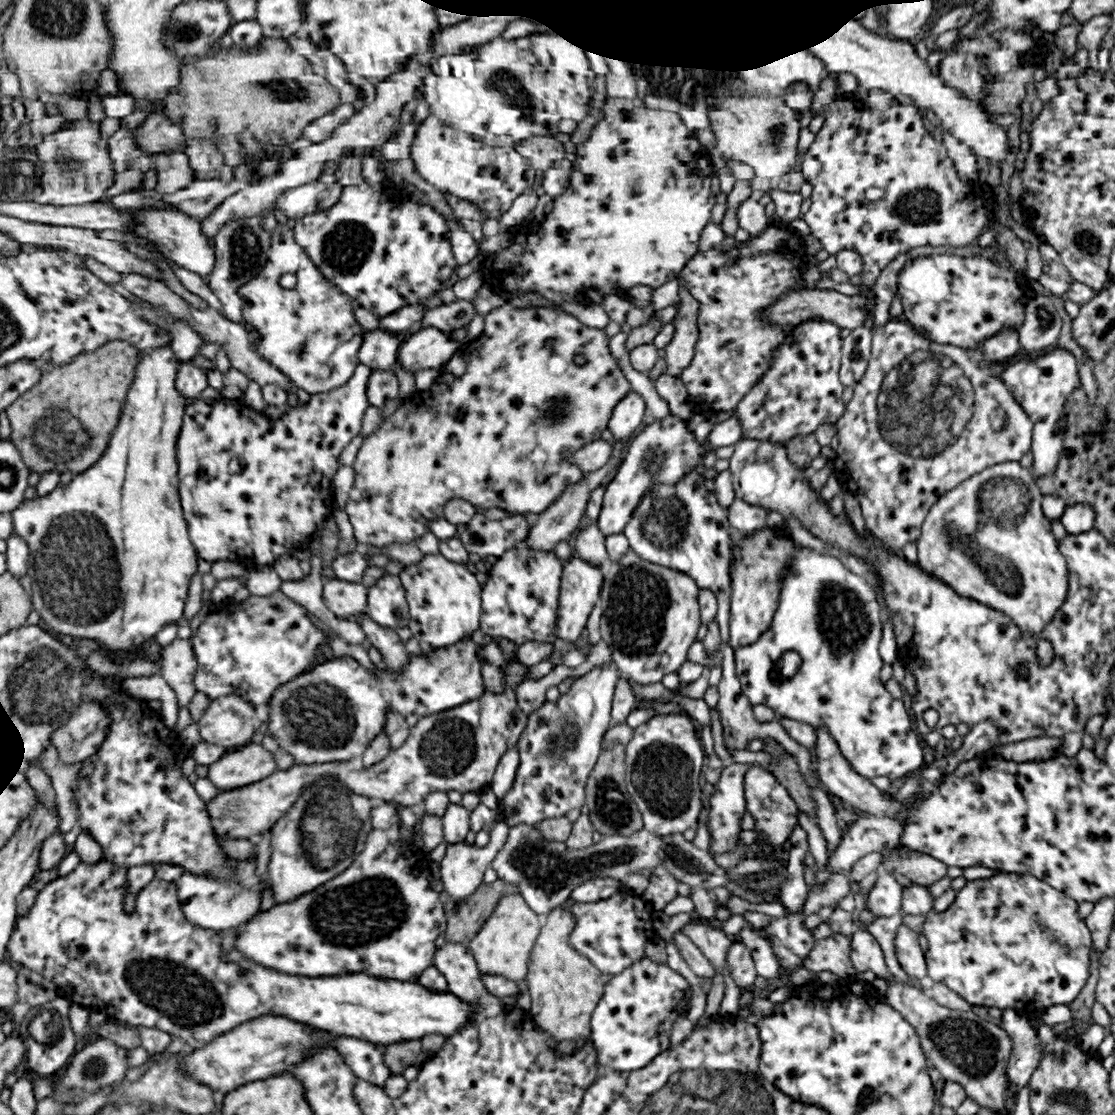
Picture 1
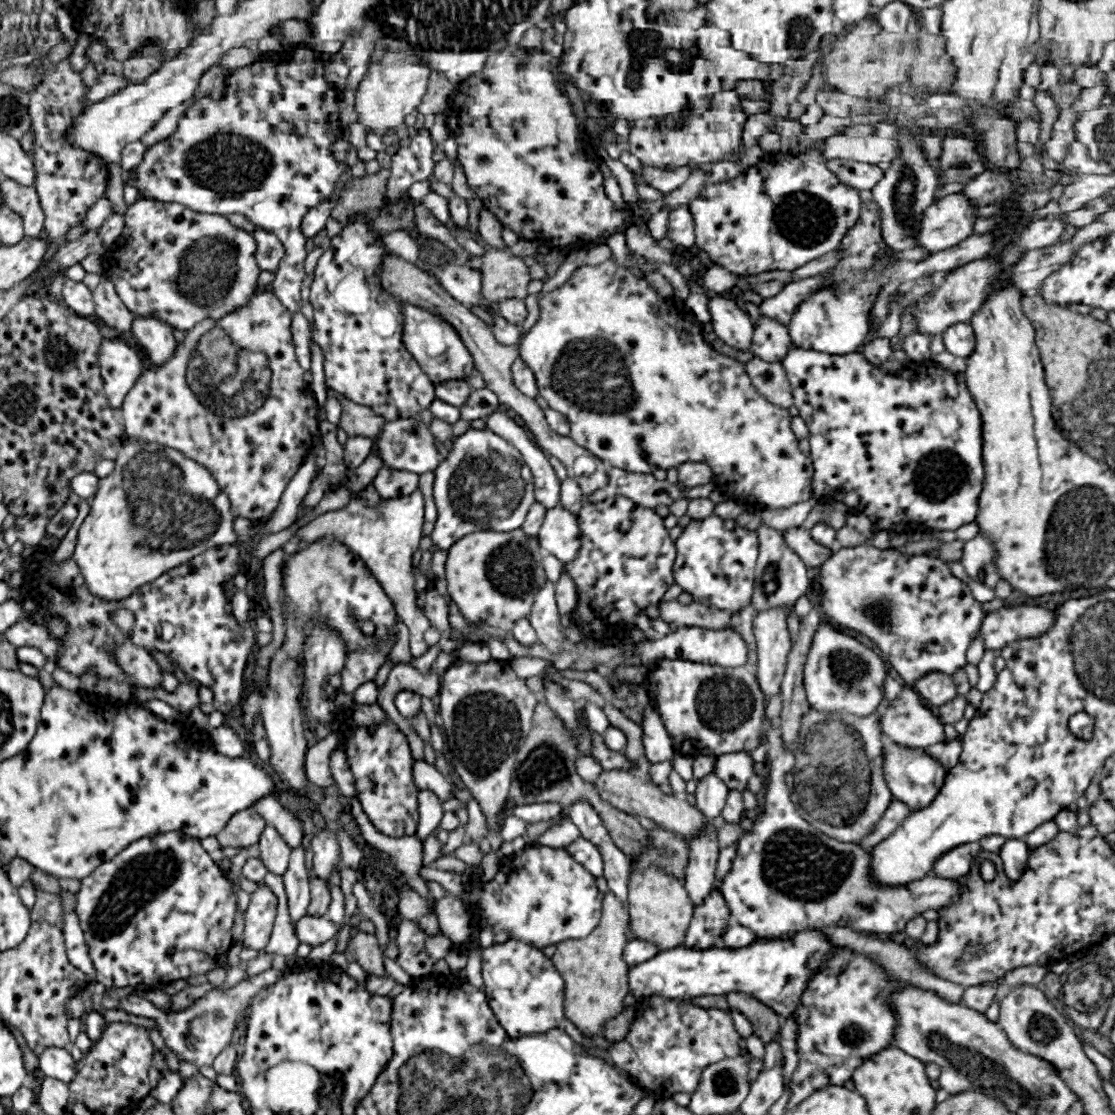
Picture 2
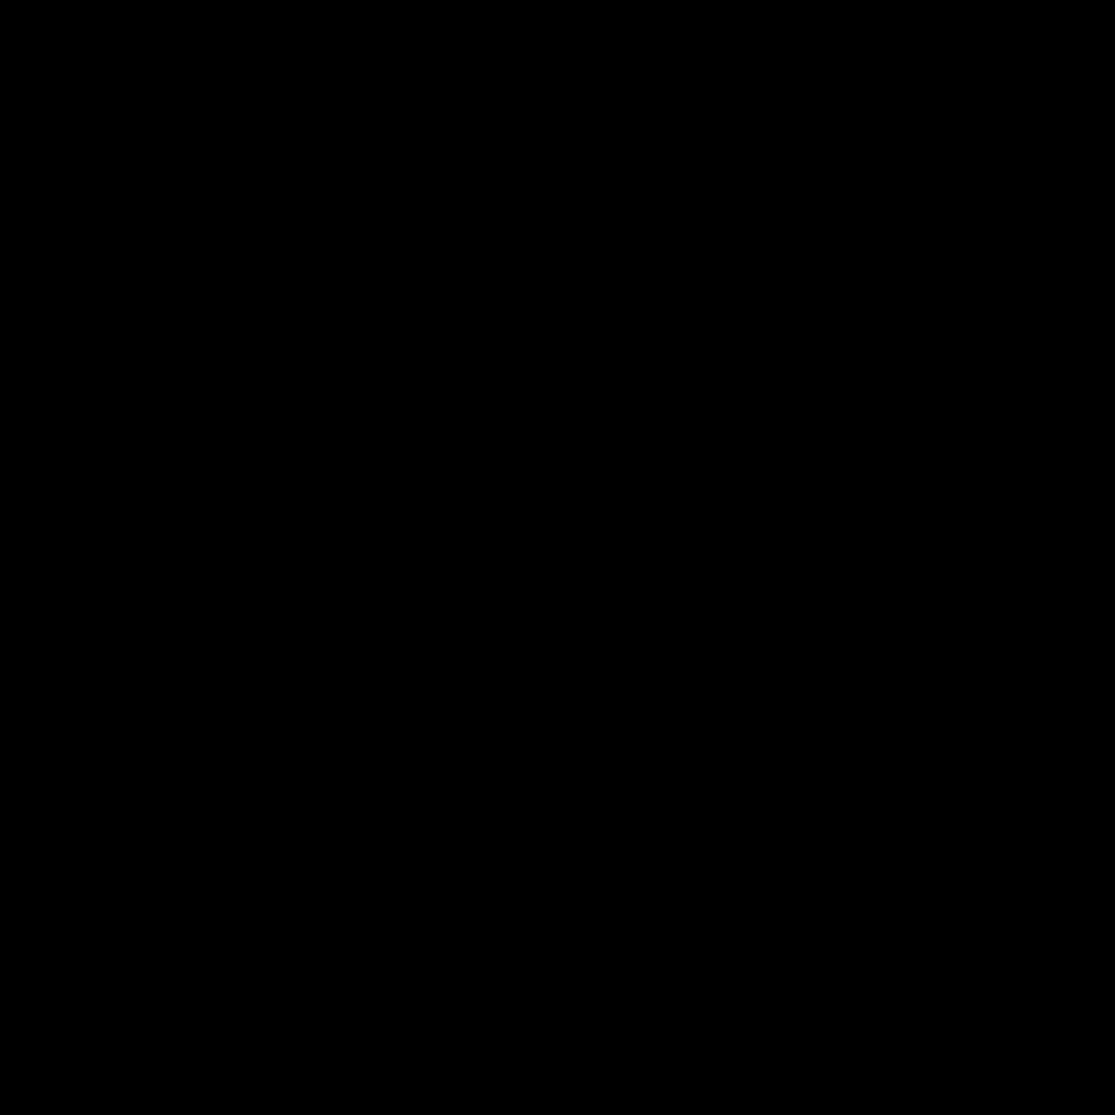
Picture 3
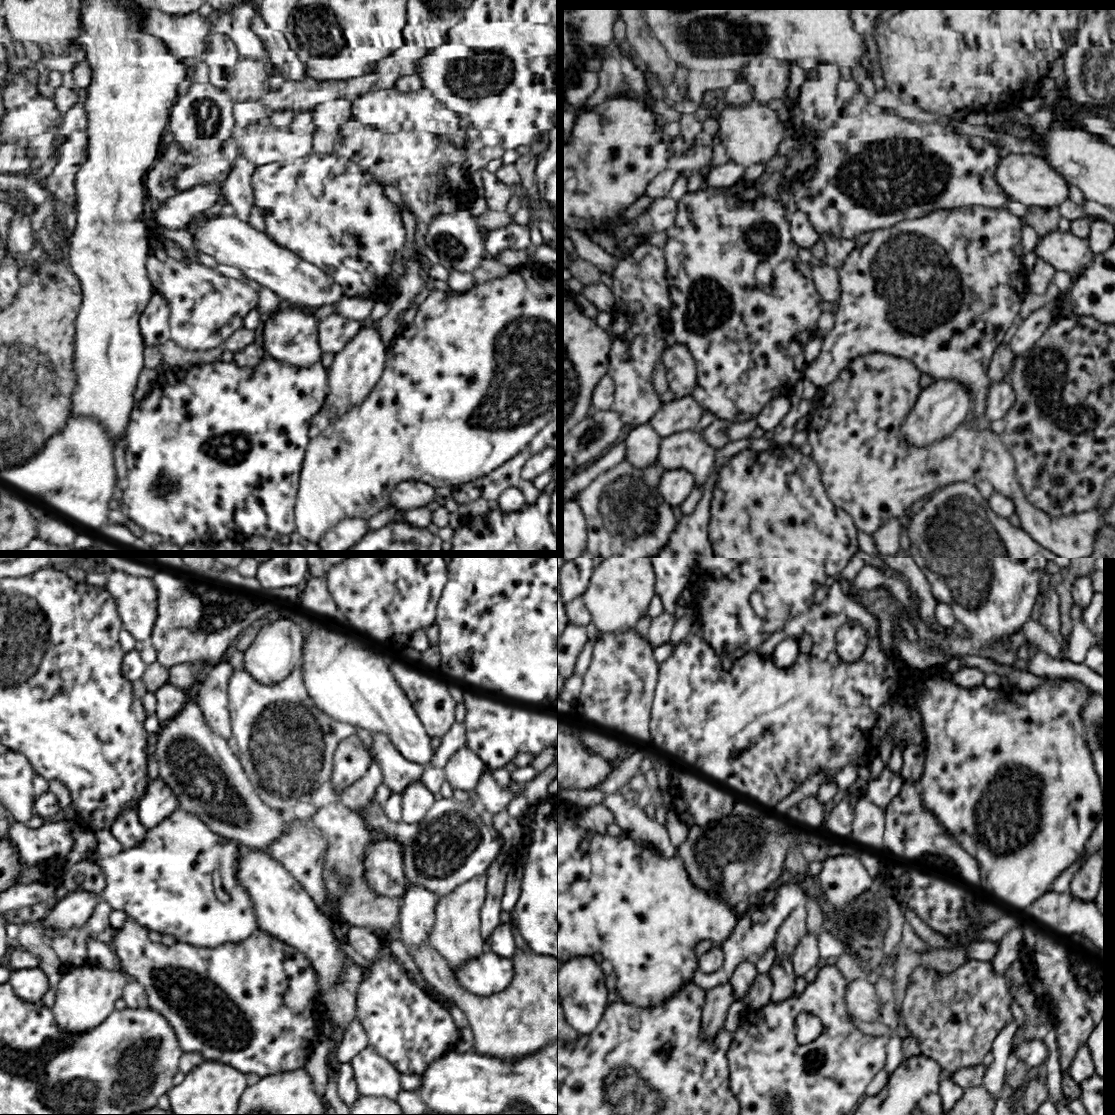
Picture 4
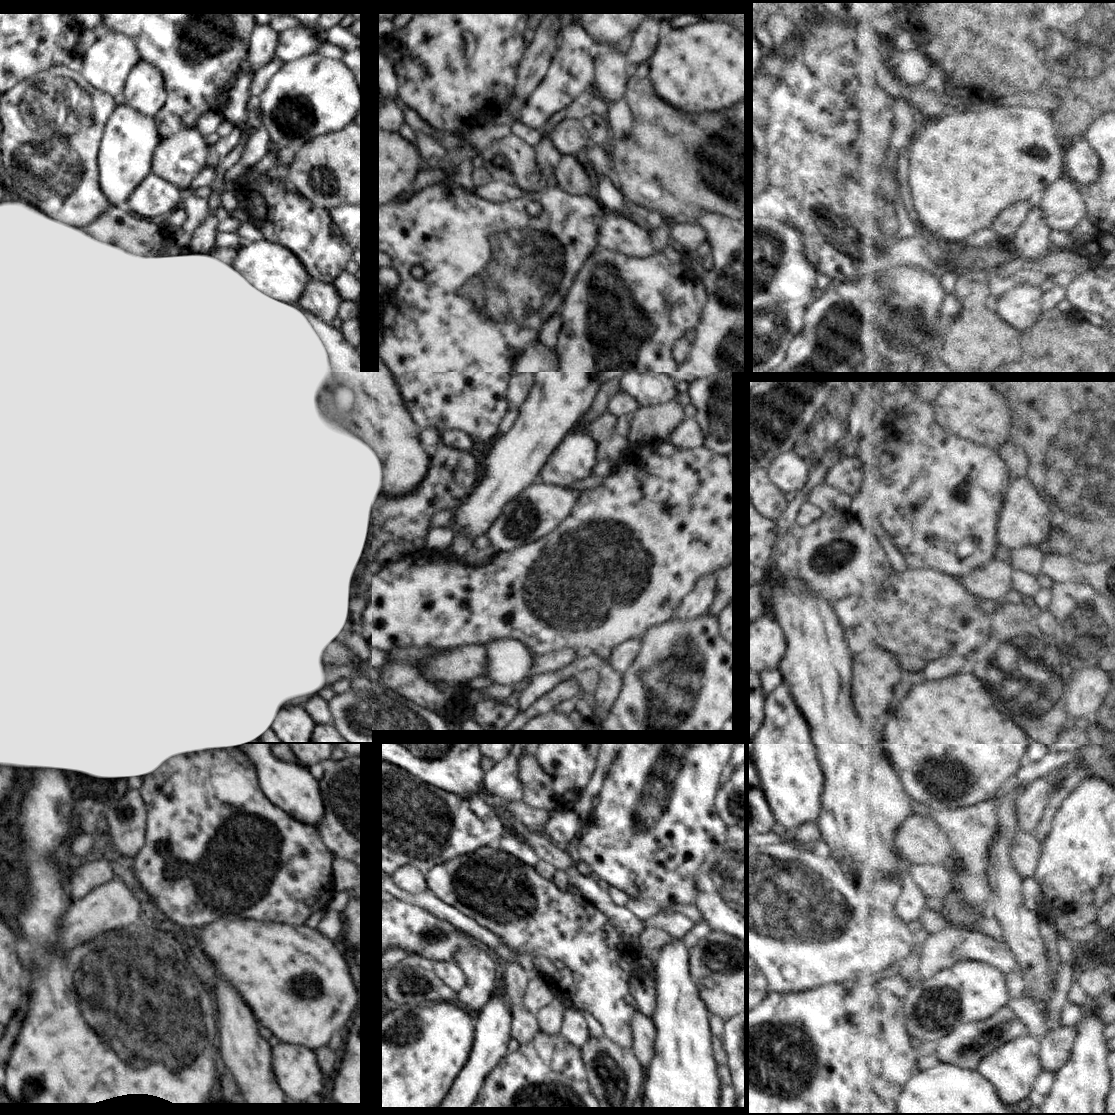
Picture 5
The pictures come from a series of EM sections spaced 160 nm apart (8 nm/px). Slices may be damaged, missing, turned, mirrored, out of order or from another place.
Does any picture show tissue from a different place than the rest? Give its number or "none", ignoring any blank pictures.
5

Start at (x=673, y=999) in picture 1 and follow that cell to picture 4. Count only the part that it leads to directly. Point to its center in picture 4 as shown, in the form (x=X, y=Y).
(x=582, y=991)

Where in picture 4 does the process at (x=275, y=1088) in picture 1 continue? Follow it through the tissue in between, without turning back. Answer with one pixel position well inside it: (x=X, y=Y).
(x=208, y=1100)

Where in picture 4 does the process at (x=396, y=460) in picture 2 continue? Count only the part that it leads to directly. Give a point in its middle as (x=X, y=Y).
(x=675, y=486)

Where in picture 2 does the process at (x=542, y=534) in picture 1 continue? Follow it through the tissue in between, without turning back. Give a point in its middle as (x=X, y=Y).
(x=495, y=363)

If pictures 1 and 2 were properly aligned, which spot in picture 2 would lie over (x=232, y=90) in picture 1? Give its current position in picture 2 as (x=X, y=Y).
(x=911, y=61)

